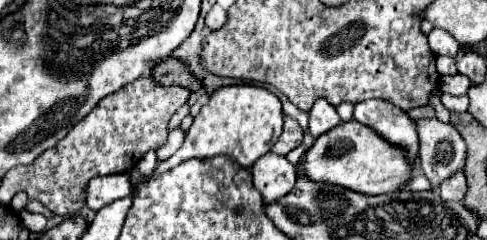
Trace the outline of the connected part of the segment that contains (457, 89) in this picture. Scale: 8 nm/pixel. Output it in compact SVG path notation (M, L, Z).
M463 74L441 76L441 80L439 80L441 92L447 92L451 96L463 96L463 94L467 94L469 86L471 86L471 80L467 76L463 76Z

